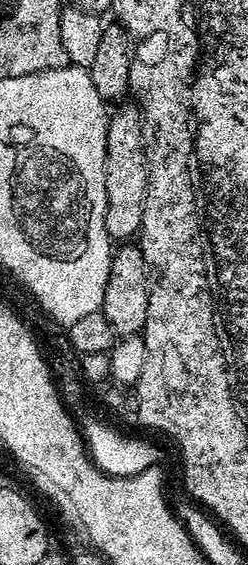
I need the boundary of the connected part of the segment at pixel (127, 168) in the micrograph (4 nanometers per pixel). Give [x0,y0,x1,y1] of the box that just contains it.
[104,100,148,240]

